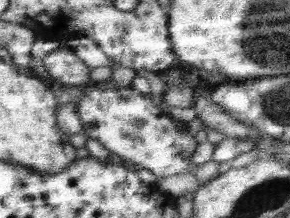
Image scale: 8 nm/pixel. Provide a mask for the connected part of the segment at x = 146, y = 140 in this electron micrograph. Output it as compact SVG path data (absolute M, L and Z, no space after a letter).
M92 86L87 88L83 87L83 93L84 95L80 99L76 99L76 102L85 127L84 132L88 134L91 138L94 138L99 142L101 142L108 150L115 152L123 160L129 160L130 162L143 166L144 168L153 171L161 179L165 177L170 177L170 175L178 175L178 173L186 173L186 172L195 173L196 167L200 166L200 165L195 165L195 163L193 163L192 160L193 155L197 152L200 143L196 141L196 139L192 135L188 133L184 134L184 132L182 132L182 130L178 128L178 121L175 120L171 115L164 113L164 111L162 111L162 109L160 109L160 107L156 105L156 102L154 102L152 96L148 97L146 95L143 95L137 90L134 90L134 88L132 88L131 86L124 86L123 88L114 88L109 90L102 90L98 86Z

